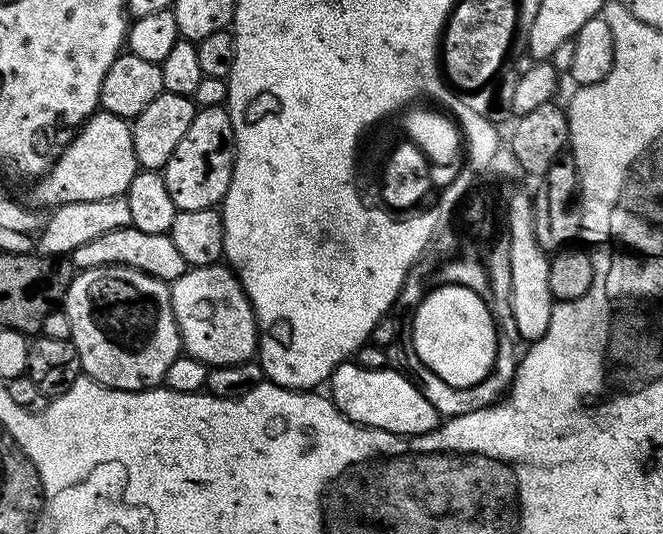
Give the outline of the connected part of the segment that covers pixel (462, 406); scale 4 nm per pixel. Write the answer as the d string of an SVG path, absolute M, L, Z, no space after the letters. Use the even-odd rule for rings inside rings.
M508 338L497 339L496 361L490 370L490 374L486 374L486 378L482 378L482 382L465 388L450 386L446 382L442 382L442 378L433 374L430 366L426 366L422 362L422 358L418 358L418 354L413 350L411 343L408 342L404 342L404 344L396 342L387 349L388 364L397 372L404 373L408 381L414 386L418 386L422 398L426 398L426 402L430 402L430 406L434 406L434 410L438 410L441 417L451 418L462 414L474 414L474 410L486 410L497 403L511 389L512 379L516 377L518 363L518 351L516 352L512 343L513 341Z

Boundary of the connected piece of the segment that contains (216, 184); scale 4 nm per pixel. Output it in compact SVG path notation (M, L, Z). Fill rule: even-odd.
M227 107L199 109L194 122L190 122L190 130L186 130L182 142L178 142L174 154L170 154L170 162L166 162L162 170L166 190L170 190L176 209L185 212L216 208L230 186L235 161L234 126Z

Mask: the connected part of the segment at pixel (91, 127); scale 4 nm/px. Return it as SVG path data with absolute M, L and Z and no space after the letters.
M97 110L88 117L86 123L73 135L72 141L61 152L55 164L35 181L32 188L32 200L41 204L41 209L52 210L59 205L76 202L98 202L123 196L130 182L134 182L138 165L134 154L134 138L129 121L103 110Z

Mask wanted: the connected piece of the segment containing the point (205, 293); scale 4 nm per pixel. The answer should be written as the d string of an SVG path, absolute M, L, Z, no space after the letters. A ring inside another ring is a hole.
M212 264L210 267L189 267L176 280L171 281L171 309L179 327L183 351L209 367L236 365L252 360L259 347L259 325L253 314L252 304L240 284L240 280L227 265Z

